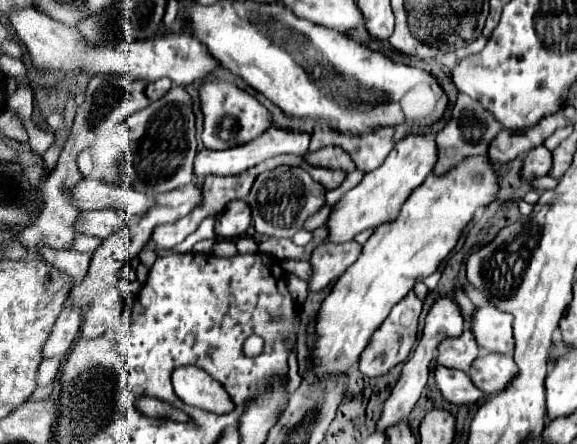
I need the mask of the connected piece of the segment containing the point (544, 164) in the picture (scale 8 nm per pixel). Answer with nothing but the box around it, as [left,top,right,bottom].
[520,145,552,181]

